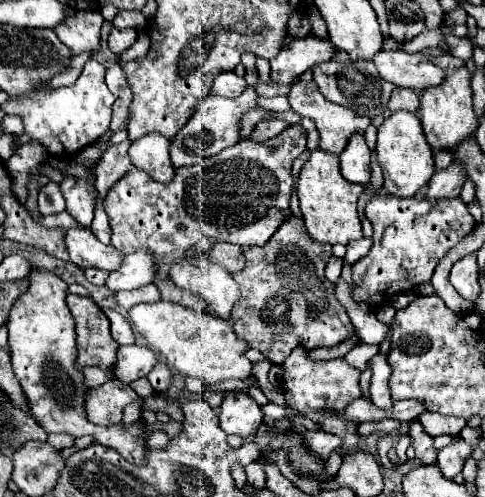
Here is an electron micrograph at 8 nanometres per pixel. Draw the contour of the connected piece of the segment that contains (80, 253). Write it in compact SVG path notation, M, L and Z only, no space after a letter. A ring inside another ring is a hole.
M68 229L66 247L70 253L70 261L82 269L96 267L112 273L122 265L124 259L122 251L112 245L100 243L90 229Z

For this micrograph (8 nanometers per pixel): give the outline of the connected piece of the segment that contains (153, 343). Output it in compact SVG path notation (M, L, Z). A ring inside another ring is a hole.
M160 299L158 303L132 307L130 319L134 329L146 339L148 347L158 351L166 363L182 375L196 377L204 383L220 383L224 379L246 379L252 371L252 363L244 355L248 345L234 335L230 321L218 315L198 313Z

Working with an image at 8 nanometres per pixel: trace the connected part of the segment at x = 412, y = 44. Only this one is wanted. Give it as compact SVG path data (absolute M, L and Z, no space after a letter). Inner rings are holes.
M424 29L418 36L411 41L400 45L399 50L407 53L422 51L425 48L439 47L446 53L449 52L448 44L445 42L445 36L440 29Z

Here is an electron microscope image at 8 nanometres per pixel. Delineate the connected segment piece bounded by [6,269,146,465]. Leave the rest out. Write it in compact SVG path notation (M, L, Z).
M32 269L26 279L30 279L30 287L20 295L20 299L16 299L14 307L10 309L6 325L8 325L8 345L10 345L10 355L12 355L12 371L20 379L20 385L28 397L30 413L42 425L42 429L46 429L48 433L70 433L74 437L94 435L98 443L112 447L120 455L130 459L132 463L142 465L144 451L146 451L146 445L142 441L142 427L144 427L142 421L136 421L136 423L128 425L126 429L122 429L120 423L112 425L112 427L98 427L86 419L84 401L86 401L88 389L82 385L84 375L80 371L76 371L76 367L74 367L74 361L76 361L74 337L76 337L76 333L74 333L74 319L70 315L70 309L66 307L68 285L58 275L54 275L52 271L46 271L46 269Z

